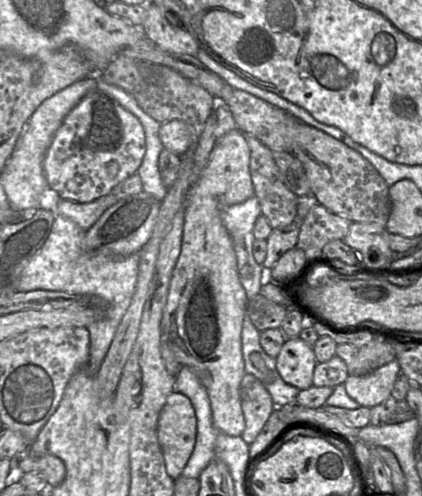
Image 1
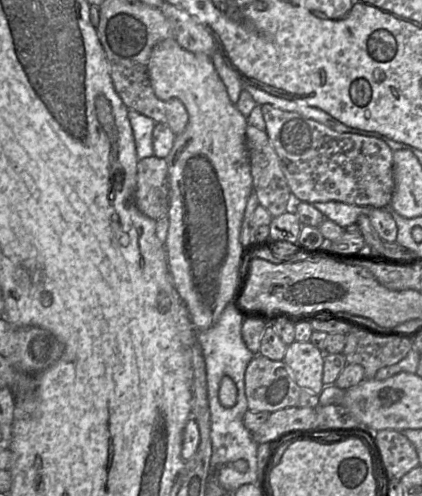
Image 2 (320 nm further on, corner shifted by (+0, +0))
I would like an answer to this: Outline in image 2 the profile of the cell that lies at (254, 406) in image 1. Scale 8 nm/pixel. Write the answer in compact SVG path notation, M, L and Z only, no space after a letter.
M254 354L246 368L244 382L247 406L251 411L272 413L286 407L317 408L319 405L318 395L298 386L283 360L273 361L263 355Z

